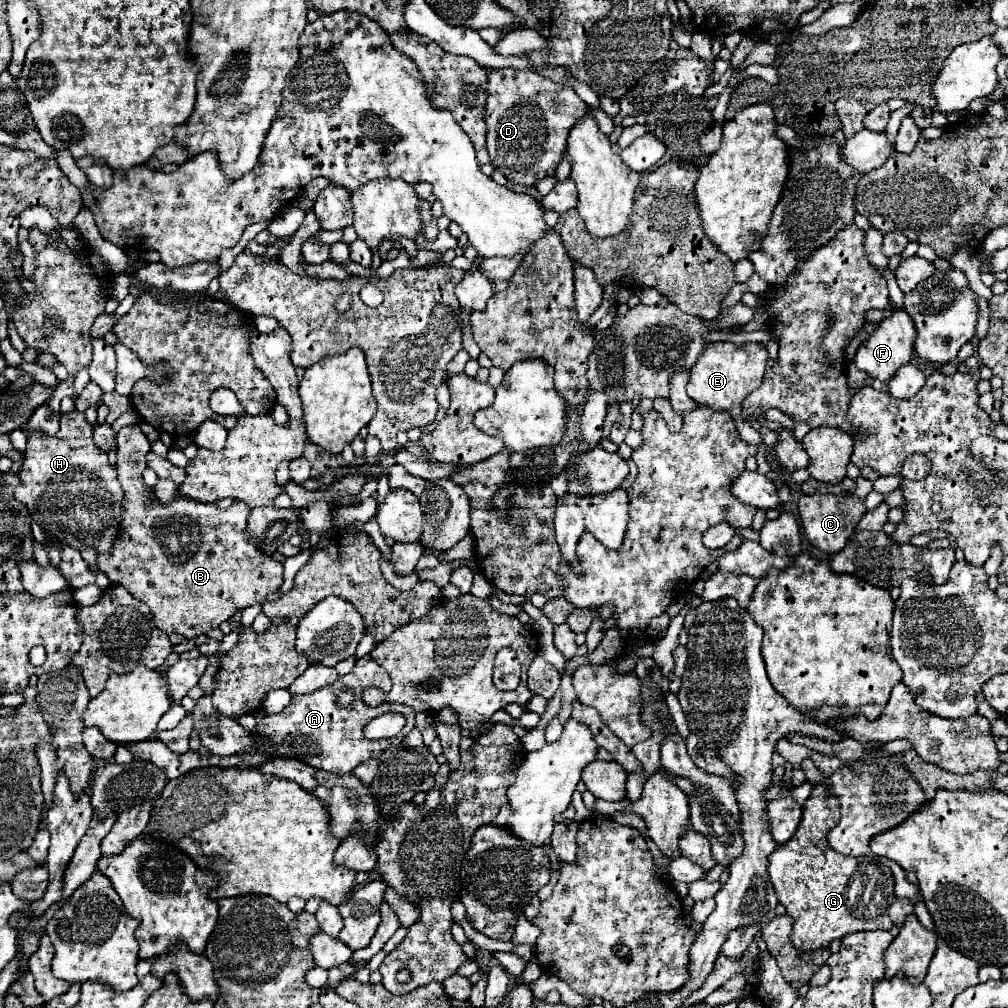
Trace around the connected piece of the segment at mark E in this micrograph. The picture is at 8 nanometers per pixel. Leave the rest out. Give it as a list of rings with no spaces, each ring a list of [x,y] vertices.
[[[727,341],[711,343],[707,345],[707,349],[703,349],[697,365],[693,365],[689,371],[687,393],[699,405],[729,411],[735,421],[743,421],[741,403],[751,391],[755,391],[761,385],[765,363],[767,363],[767,347],[763,343],[745,343],[745,345],[735,345]]]

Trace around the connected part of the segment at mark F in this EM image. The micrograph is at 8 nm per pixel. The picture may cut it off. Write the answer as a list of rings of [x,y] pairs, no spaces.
[[[895,309],[893,315],[879,321],[877,329],[859,345],[859,349],[855,353],[855,365],[857,365],[857,369],[863,369],[865,373],[869,373],[871,377],[875,377],[879,381],[889,381],[891,375],[895,375],[895,371],[901,365],[911,361],[913,339],[915,339],[915,327],[913,327],[911,317],[903,309]]]

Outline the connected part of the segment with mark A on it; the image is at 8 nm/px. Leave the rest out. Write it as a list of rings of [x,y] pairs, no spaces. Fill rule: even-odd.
[[[369,655],[357,659],[355,669],[349,675],[341,675],[333,685],[317,689],[313,693],[307,693],[305,697],[291,697],[291,703],[277,715],[269,715],[263,711],[257,711],[257,727],[253,733],[267,733],[273,741],[279,741],[279,755],[281,757],[295,757],[311,767],[325,769],[335,775],[351,773],[357,765],[377,757],[389,741],[367,741],[361,735],[361,729],[377,715],[385,711],[399,711],[405,715],[407,725],[403,729],[403,735],[407,735],[413,729],[415,723],[415,709],[401,705],[401,703],[381,703],[379,707],[371,707],[361,701],[361,693],[367,687],[379,687],[383,691],[391,691],[391,677],[389,673],[377,665]],[[343,687],[351,687],[355,691],[355,707],[351,709],[339,709],[335,705],[335,697]]]

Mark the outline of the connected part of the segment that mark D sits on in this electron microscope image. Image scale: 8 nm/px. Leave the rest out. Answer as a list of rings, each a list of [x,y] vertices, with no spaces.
[[[503,69],[489,71],[487,81],[487,105],[485,105],[485,121],[487,121],[487,151],[495,169],[499,169],[509,181],[517,185],[535,185],[545,175],[555,173],[557,163],[561,161],[569,129],[587,113],[587,103],[579,99],[579,95],[571,87],[555,85],[543,75],[529,69]]]

